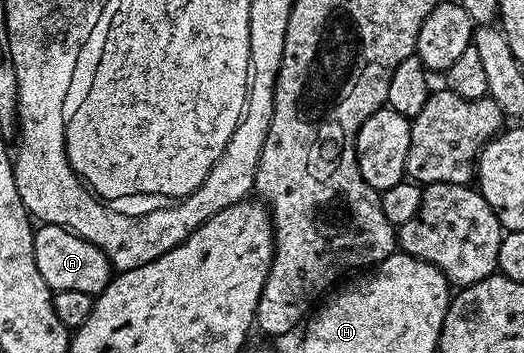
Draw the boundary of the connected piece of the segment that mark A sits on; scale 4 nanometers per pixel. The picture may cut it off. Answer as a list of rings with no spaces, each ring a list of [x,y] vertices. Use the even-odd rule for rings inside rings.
[[[45,223],[35,228],[34,261],[38,261],[38,273],[53,293],[62,289],[79,289],[81,293],[95,297],[104,292],[114,277],[113,265],[104,251],[56,223]]]

